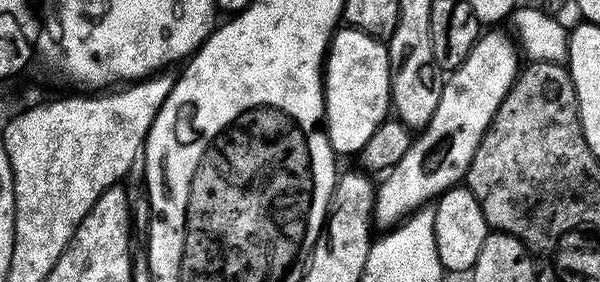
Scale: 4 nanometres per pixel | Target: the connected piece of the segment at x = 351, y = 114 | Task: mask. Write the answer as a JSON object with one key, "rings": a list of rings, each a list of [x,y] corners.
{"rings":[[[337,28],[328,45],[328,56],[322,70],[322,88],[322,125],[332,144],[333,154],[359,154],[368,140],[383,126],[390,113],[392,72],[388,69],[387,44],[361,29]]]}

